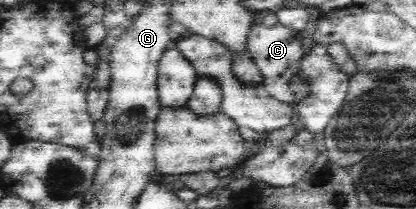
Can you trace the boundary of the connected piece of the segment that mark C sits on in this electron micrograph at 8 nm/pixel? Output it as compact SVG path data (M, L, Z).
M255 23L249 31L247 46L253 62L261 73L261 86L267 95L278 102L295 105L293 92L289 89L289 78L297 72L297 66L299 66L299 60L304 51L301 31L279 24L267 27L263 23Z

